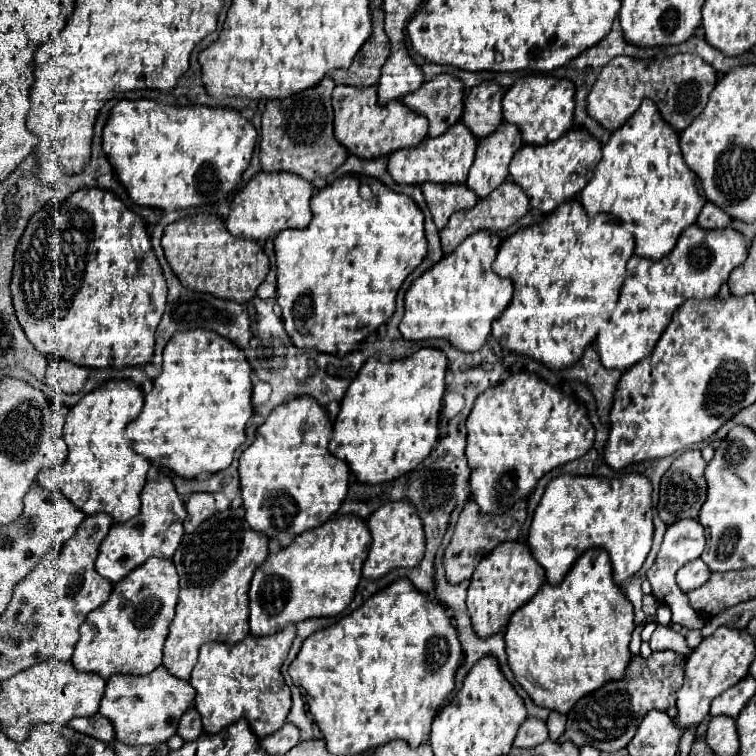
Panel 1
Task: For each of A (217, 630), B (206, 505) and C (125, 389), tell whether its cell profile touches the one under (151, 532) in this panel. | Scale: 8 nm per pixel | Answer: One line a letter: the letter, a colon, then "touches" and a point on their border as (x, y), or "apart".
A: touches (178, 545)
B: touches (185, 517)
C: touches (140, 501)

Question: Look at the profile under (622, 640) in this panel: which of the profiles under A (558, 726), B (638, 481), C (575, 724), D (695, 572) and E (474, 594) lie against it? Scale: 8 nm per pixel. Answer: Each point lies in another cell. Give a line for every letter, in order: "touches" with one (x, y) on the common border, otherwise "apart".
A: touches (559, 711)
B: touches (578, 558)
C: touches (596, 688)
D: apart
E: touches (522, 605)

